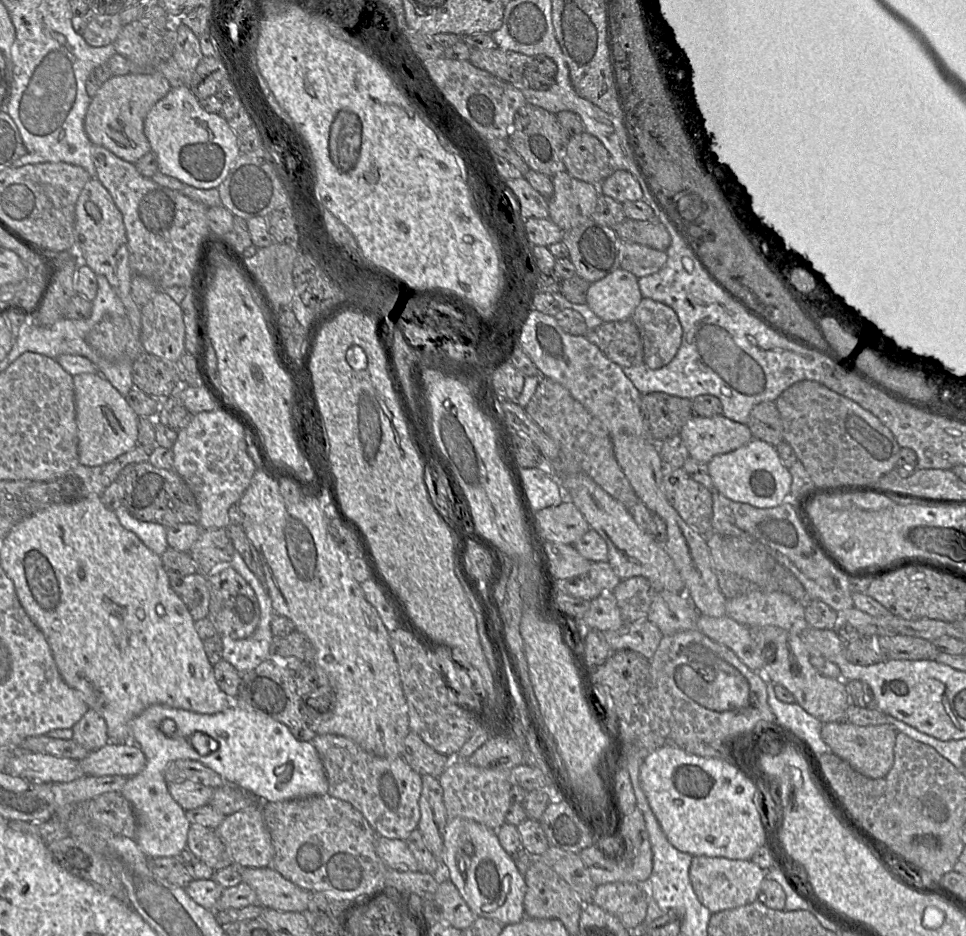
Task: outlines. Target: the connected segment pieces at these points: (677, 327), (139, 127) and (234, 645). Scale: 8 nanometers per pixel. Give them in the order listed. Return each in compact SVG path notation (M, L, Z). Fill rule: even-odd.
M643 298L631 319L643 341L644 364L651 369L667 365L682 341L683 329L676 312L666 304Z
M161 73L112 76L100 85L87 109L84 130L89 140L93 145L102 146L117 157L134 164L151 152L150 143L144 134L145 117L171 88Z
M236 550L230 566L252 587L260 606L260 621L250 637L233 640L226 636L220 636L223 645L222 659L230 663L239 674L244 674L256 668L269 657L273 639L271 621L275 612L267 592Z

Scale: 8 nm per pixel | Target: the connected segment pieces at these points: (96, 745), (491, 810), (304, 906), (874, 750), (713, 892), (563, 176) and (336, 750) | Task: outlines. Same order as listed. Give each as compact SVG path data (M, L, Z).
M91 708L71 729L72 739L89 752L99 750L109 742L105 719Z
M457 757L450 758L450 759L452 759L452 761L450 762L450 765L447 766L447 768L443 771L443 773L438 778L438 781L443 789L443 801L444 801L444 805L445 805L445 809L446 809L447 818L448 819L464 818L464 819L470 819L470 820L476 821L480 824L487 826L488 828L495 830L496 835L497 835L498 828L503 823L505 823L505 816L511 805L510 790L512 788L512 784L509 781L509 772L510 771L500 771L500 770L494 770L494 769L490 769L490 768L474 766L472 764L469 764L467 761L465 761L466 759L457 759Z
M243 867L241 874L242 882L252 887L258 903L264 908L282 912L307 912L310 893L284 878L272 867Z
M848 721L823 723L821 738L832 753L846 761L862 775L878 779L888 774L894 762L894 746L897 729L892 724L857 726Z
M693 856L689 878L698 900L711 913L751 904L759 898L765 871L751 860L732 860L724 857Z
M562 171L552 177L554 193L549 198L550 219L563 231L587 219L592 213L600 196L599 185L575 179Z
M333 734L316 735L312 744L318 752L327 776L328 794L350 803L365 817L378 836L405 840L418 827L422 776L401 756L378 757L366 752L351 739Z

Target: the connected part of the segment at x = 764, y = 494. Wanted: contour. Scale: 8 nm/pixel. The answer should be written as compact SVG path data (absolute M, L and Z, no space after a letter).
M757 438L745 445L714 456L708 463L714 490L726 498L756 508L773 508L790 500L792 476L780 459L776 447Z

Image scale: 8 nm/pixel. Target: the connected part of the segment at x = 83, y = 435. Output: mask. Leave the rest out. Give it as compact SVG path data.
M100 373L73 376L79 463L101 466L136 447L138 415L124 396Z

